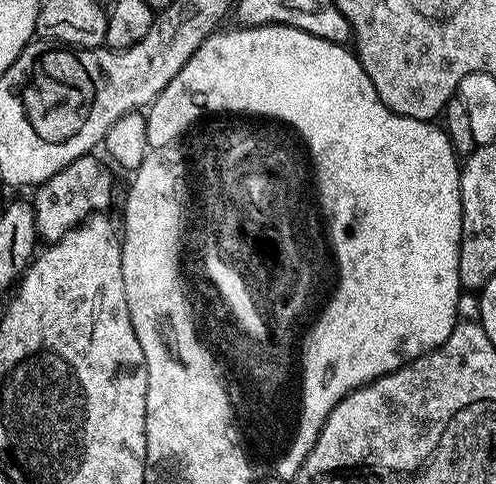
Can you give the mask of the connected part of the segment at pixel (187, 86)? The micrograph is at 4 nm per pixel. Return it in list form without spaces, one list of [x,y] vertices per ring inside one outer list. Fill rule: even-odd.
[[[242,27],[238,31],[219,30],[209,35],[203,41],[196,53],[172,77],[158,98],[150,104],[145,116],[147,141],[151,148],[166,147],[177,140],[178,135],[184,133],[186,123],[192,117],[200,117],[204,109],[220,109],[228,105],[228,109],[249,109],[263,113],[276,113],[276,117],[294,119],[295,125],[302,127],[302,132],[310,138],[313,151],[318,154],[320,169],[324,172],[324,182],[320,190],[326,199],[328,222],[334,227],[334,248],[342,258],[342,272],[338,278],[338,288],[334,303],[328,304],[326,315],[320,320],[318,328],[312,329],[308,353],[306,354],[306,419],[313,422],[312,433],[317,436],[322,428],[322,422],[332,413],[338,402],[357,387],[364,387],[374,382],[389,371],[397,371],[403,365],[409,365],[423,355],[434,351],[454,331],[459,322],[458,291],[463,290],[460,281],[460,241],[462,240],[462,172],[460,159],[456,154],[445,130],[437,122],[425,119],[413,119],[407,115],[396,113],[380,101],[368,73],[360,65],[353,50],[347,49],[341,43],[329,43],[315,35],[308,35],[295,27]]]

